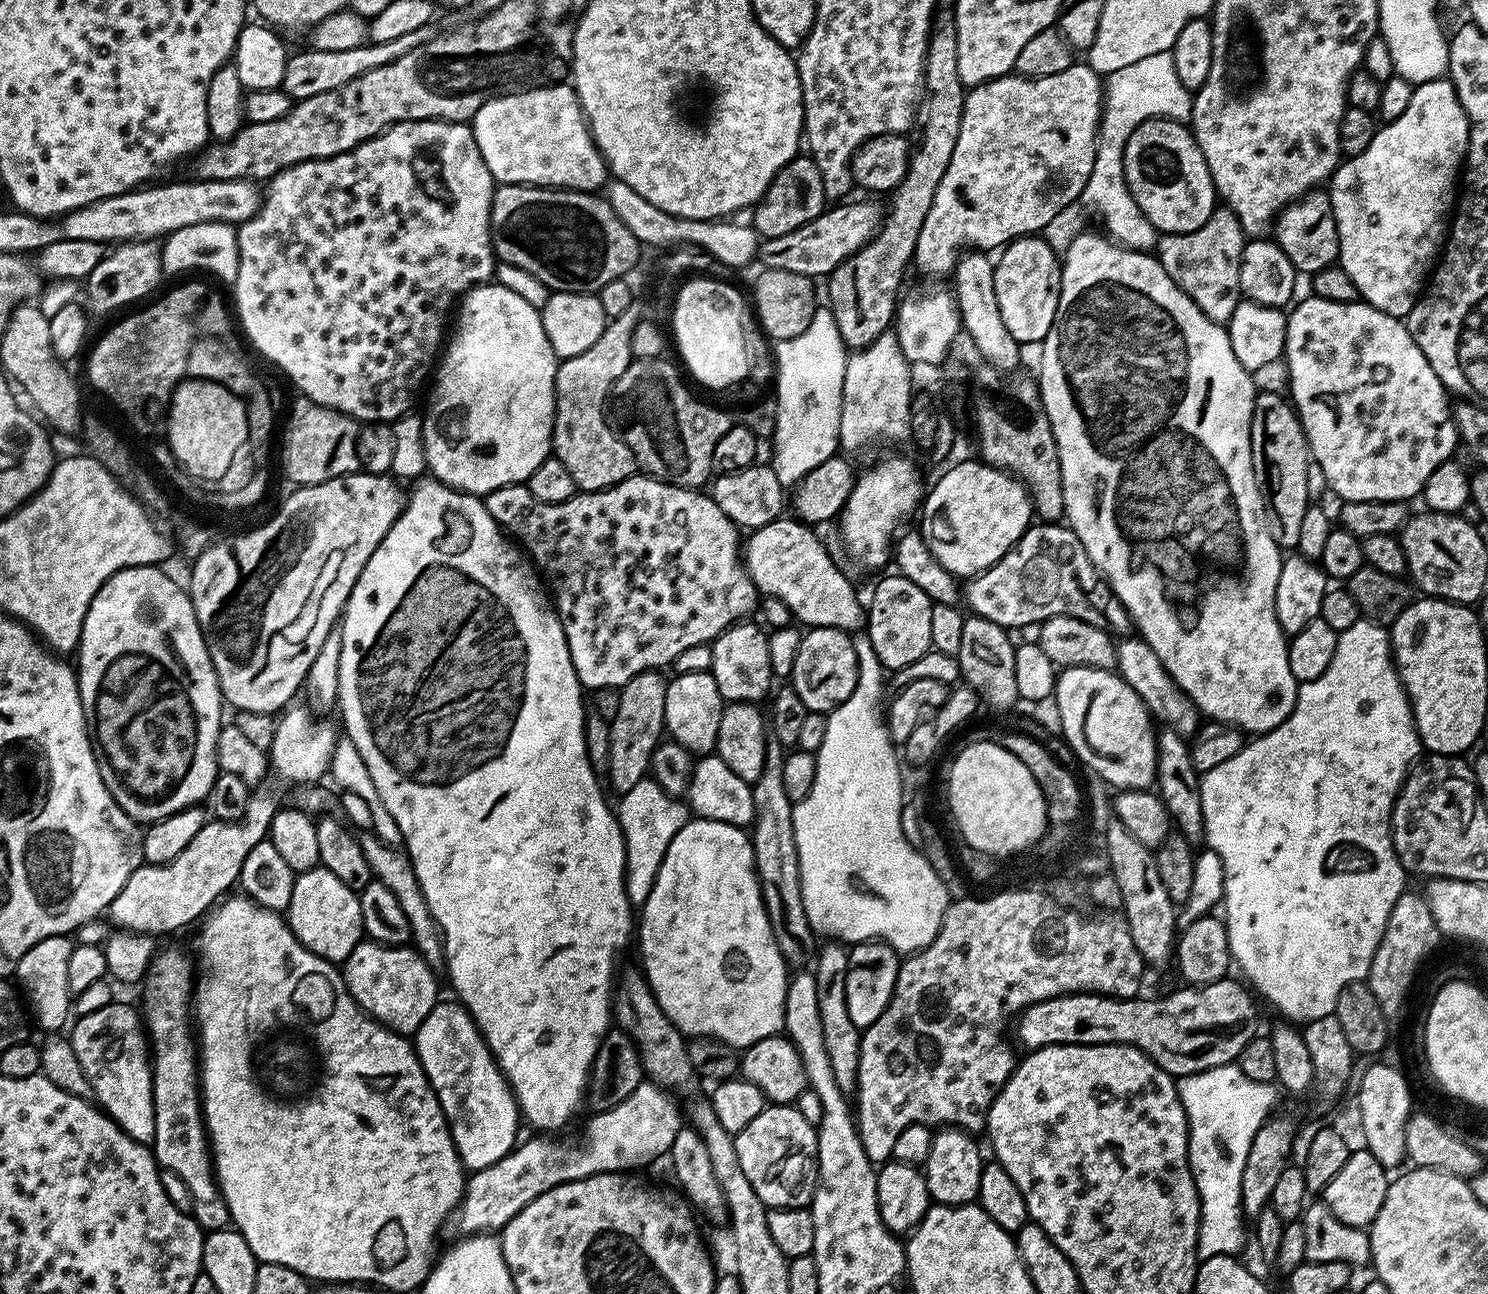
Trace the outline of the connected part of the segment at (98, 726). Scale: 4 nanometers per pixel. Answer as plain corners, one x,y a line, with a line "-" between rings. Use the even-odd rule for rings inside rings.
147,564
137,568
123,568
121,572
111,576
98,590
96,597
92,599
92,605
82,626
78,649
78,657
80,656
80,668
78,664
80,701
88,723
88,737
92,740
94,758
98,762
98,770
102,774
102,782
106,782
106,790
110,790
114,802
118,802
118,806
122,806
122,810
126,810
128,817
141,826
156,824
159,820
168,819
171,815
178,814
179,811
195,808
201,802
207,801
218,775
216,747
218,746
218,734
222,727
222,721
225,719
225,717
223,718
224,708
226,709
226,701
220,694
220,683
216,677
214,662
210,658
204,635
198,626
192,597
185,589
183,592
163,572
164,570
163,567

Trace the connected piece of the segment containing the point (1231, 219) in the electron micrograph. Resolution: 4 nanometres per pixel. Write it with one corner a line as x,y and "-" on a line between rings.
1217,206
1198,230
1161,235
1156,248
1166,274
1174,278
1176,285
1193,300
1198,310
1215,324
1227,325
1242,299
1240,267
1245,243
1246,237
1236,215
1228,208

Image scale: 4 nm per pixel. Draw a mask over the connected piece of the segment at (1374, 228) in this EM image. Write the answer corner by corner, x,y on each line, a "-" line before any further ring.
1447,78
1428,80
1425,84
1417,84
1413,87
1410,106
1406,106
1406,114
1402,114
1402,118
1394,118
1383,126
1377,127
1374,142
1370,142
1370,146
1366,146
1366,150
1362,150
1362,154
1347,157
1333,172
1330,181
1330,195
1338,230
1338,246
1340,247
1338,266
1342,270
1346,270
1346,274
1350,274
1350,282
1354,282
1354,286
1358,286
1358,294
1363,303
1374,306
1391,316
1404,318
1407,317
1416,301
1420,299
1426,287
1426,281
1429,279
1430,270
1435,269
1438,257
1446,243
1446,233
1450,228
1450,213
1458,200
1458,181
1461,179
1468,154
1469,134
1470,126
1466,118
1466,110
1462,110
1462,102
1458,98
1451,80

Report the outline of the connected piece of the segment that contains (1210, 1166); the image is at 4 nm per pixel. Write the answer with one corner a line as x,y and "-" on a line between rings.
1235,1063
1223,1064
1205,1072
1195,1072
1189,1076
1179,1077
1178,1087
1180,1090
1180,1101
1188,1119
1188,1165
1192,1167
1192,1177
1196,1180
1196,1189
1200,1195
1200,1236
1196,1239
1196,1255
1201,1261
1209,1260
1215,1256
1236,1256
1244,1248
1244,1223
1246,1223
1244,1209
1240,1207
1240,1199
1242,1198
1242,1170
1246,1167
1246,1154
1250,1154
1250,1142
1254,1142
1254,1134
1258,1134
1261,1126
1273,1115
1274,1109
1272,1107
1276,1104
1277,1089
1272,1084
1254,1082
1254,1078
1246,1078
1246,1074
1242,1074
1242,1070

